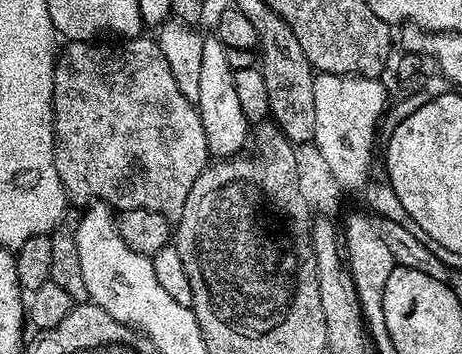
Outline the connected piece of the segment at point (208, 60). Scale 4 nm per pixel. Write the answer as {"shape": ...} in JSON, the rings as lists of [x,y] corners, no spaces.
{"shape":[[[216,37],[203,39],[203,63],[199,73],[199,94],[195,101],[197,113],[201,115],[203,130],[207,134],[209,151],[217,158],[232,158],[246,147],[251,136],[251,122],[239,106],[239,97],[235,94],[235,69],[229,65],[229,53],[223,42]]]}

